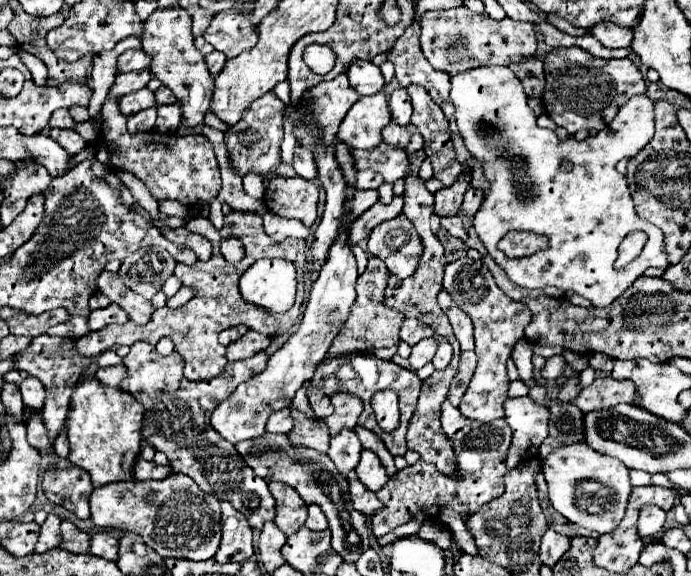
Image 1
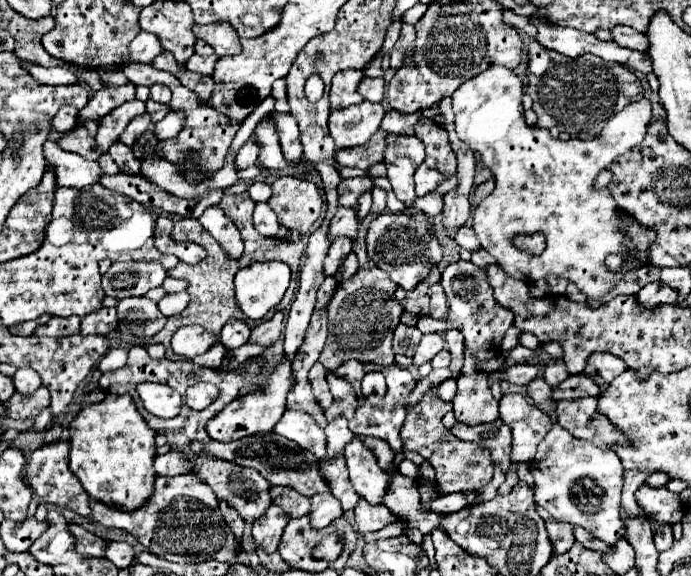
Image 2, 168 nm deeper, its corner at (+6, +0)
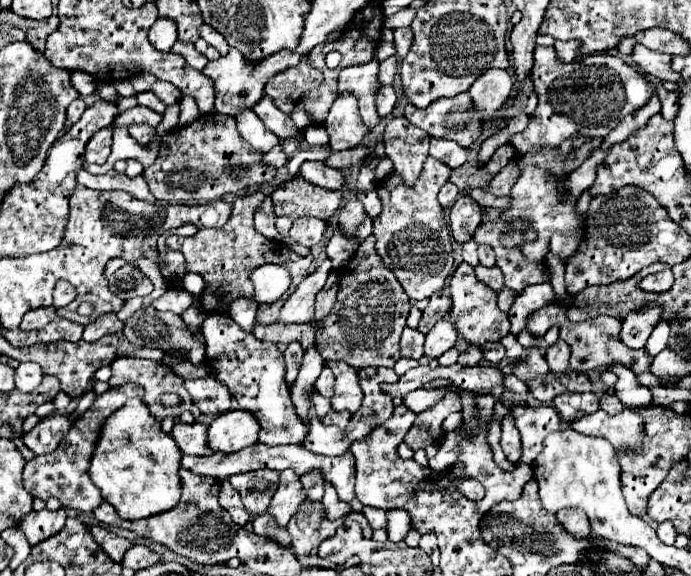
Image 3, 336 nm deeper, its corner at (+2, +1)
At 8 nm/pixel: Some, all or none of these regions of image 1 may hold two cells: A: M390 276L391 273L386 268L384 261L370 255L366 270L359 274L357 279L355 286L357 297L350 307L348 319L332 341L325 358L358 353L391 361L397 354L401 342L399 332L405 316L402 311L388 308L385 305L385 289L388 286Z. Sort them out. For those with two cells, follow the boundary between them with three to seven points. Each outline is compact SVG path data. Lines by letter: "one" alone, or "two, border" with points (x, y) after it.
A: one

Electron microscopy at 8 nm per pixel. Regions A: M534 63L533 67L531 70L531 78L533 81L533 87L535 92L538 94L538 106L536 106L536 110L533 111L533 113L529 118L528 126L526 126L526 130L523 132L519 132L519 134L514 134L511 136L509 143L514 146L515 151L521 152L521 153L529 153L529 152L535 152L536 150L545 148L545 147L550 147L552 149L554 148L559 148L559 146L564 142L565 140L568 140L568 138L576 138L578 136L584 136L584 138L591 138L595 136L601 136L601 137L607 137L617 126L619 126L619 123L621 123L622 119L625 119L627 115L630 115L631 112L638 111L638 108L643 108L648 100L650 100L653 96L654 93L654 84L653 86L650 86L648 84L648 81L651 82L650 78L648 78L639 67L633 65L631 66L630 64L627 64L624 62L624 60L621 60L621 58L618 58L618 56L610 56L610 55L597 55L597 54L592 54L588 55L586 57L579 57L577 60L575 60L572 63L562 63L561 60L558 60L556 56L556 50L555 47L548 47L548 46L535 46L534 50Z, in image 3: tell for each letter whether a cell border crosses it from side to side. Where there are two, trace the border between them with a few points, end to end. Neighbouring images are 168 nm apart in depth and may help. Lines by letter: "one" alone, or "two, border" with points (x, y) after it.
A: one

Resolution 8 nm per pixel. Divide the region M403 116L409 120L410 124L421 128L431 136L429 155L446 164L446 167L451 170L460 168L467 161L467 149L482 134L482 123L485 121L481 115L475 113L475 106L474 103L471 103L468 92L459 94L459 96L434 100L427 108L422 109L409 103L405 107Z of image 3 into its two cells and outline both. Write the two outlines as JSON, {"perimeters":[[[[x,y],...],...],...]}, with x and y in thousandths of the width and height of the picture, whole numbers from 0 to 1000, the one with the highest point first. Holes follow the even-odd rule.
{"perimeters":[[[[677,160],[664,167],[644,168],[628,174],[618,188],[602,188],[599,181],[589,181],[583,201],[592,208],[598,219],[609,222],[624,240],[656,243],[669,257],[680,257],[692,236],[698,233],[698,214],[702,210],[696,200],[687,196],[686,179]]],[[[624,240],[621,269],[627,271],[630,278],[641,281],[654,295],[666,292],[676,280],[676,257],[669,257],[656,243]]]]}

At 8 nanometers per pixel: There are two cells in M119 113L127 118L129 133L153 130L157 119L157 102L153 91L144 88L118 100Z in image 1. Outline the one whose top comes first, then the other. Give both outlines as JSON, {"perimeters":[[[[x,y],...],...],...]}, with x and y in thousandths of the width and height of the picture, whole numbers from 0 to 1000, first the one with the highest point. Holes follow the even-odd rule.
{"perimeters":[[[[208,153],[195,161],[188,161],[171,174],[172,196],[188,203],[197,196],[204,196],[210,189],[227,184],[224,165],[217,155]]],[[[227,184],[210,189],[204,196],[197,196],[184,203],[184,222],[187,231],[197,233],[221,226],[227,207]]]]}

